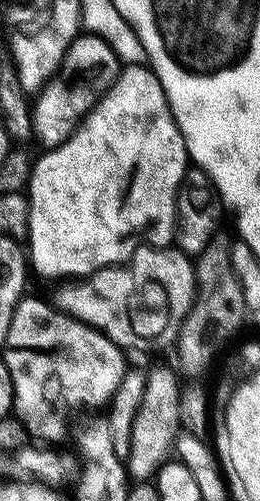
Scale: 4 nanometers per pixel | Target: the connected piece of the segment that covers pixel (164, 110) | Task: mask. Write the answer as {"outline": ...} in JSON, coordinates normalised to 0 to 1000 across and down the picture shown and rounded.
{"outline":[[[488,130],[458,144],[458,152],[427,166],[423,178],[381,192],[377,206],[338,222],[315,246],[288,255],[281,267],[219,293],[169,299],[150,319],[135,317],[119,333],[112,359],[112,427],[100,459],[119,461],[119,501],[112,493],[112,525],[142,533],[173,549],[258,549],[242,553],[346,553],[400,533],[469,527],[500,519],[535,499],[546,485],[585,493],[638,493],[662,483],[681,461],[681,399],[688,375],[712,363],[727,339],[719,291],[704,279],[696,257],[658,232],[658,212],[627,184],[627,172],[592,142],[565,130]]]}

